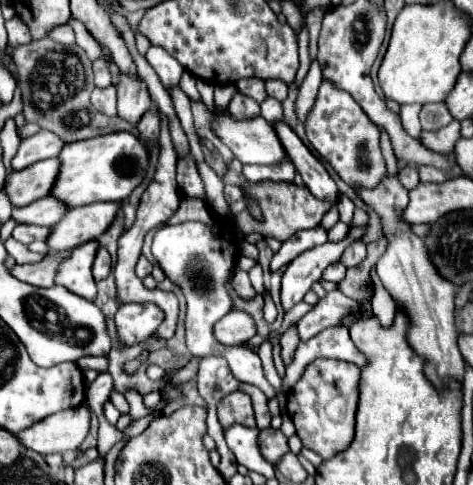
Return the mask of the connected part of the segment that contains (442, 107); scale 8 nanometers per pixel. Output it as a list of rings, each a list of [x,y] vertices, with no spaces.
[[[439,101],[437,105],[423,105],[419,119],[421,119],[421,127],[425,131],[437,131],[437,129],[441,129],[453,121],[445,101]]]

